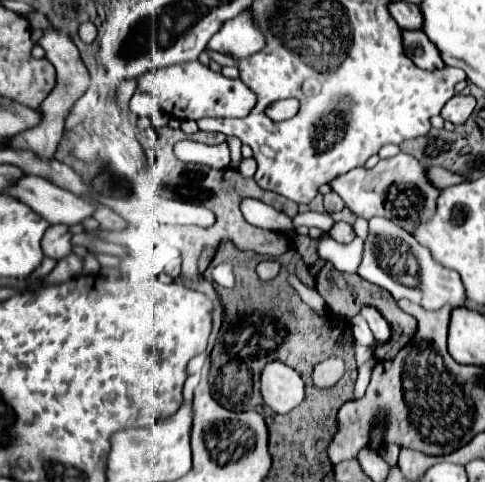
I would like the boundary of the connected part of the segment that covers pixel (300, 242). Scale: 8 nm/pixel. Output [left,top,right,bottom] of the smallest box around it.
[293,235,319,267]

